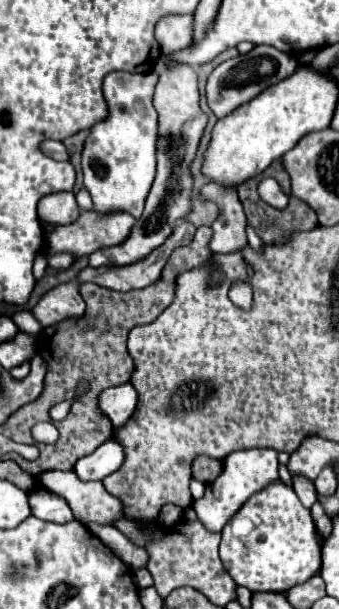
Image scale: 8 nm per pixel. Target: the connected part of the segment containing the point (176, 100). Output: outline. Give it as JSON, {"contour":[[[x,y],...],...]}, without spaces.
{"contour":[[[177,68],[175,74],[161,74],[161,80],[155,88],[155,100],[153,106],[159,114],[159,138],[157,138],[157,176],[151,188],[151,194],[147,198],[147,210],[143,216],[135,222],[135,228],[131,232],[131,240],[127,244],[121,244],[119,248],[107,248],[103,252],[95,252],[89,256],[89,266],[129,266],[143,258],[147,258],[155,248],[159,248],[173,232],[173,226],[177,220],[183,220],[193,204],[193,176],[189,172],[189,166],[195,158],[195,152],[199,148],[203,130],[207,126],[207,114],[199,106],[199,92],[197,82],[181,82],[181,70]]]}

